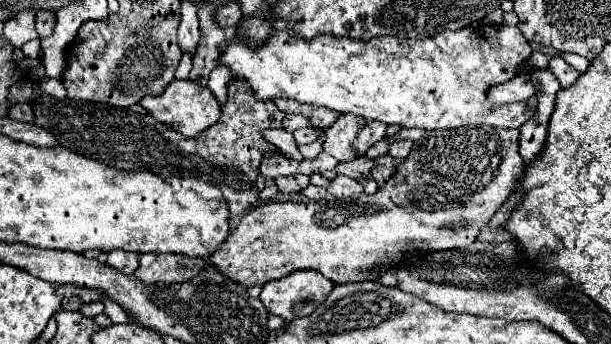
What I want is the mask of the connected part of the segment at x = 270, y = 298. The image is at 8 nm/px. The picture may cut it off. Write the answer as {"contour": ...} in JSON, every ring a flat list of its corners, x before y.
{"contour":[[296,270,284,278,266,282,260,300,270,314,282,316,290,322,294,318,310,316,320,308,322,300,326,300,334,286,336,284,320,276,320,272]]}

